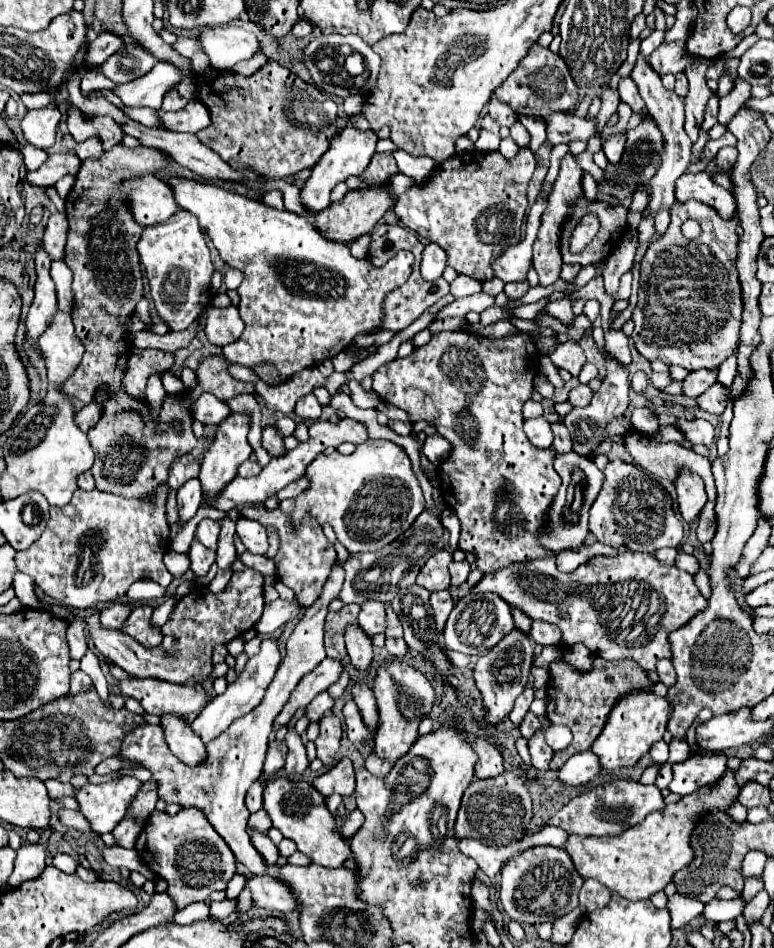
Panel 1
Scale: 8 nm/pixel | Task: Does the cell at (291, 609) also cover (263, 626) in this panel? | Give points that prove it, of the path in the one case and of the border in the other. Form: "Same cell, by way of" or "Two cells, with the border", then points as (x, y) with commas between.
Same cell, by way of (277, 617)

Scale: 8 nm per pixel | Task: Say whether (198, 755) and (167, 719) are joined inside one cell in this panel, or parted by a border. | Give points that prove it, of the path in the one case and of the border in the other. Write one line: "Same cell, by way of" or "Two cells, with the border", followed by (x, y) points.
Same cell, by way of (180, 739)

